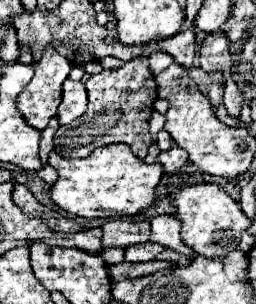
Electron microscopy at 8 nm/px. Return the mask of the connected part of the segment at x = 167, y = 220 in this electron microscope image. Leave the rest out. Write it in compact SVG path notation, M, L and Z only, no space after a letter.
M160 215L152 219L152 229L150 229L150 241L160 243L164 247L172 247L176 251L184 251L186 255L192 255L182 239L180 239L180 221L174 219L172 215Z

